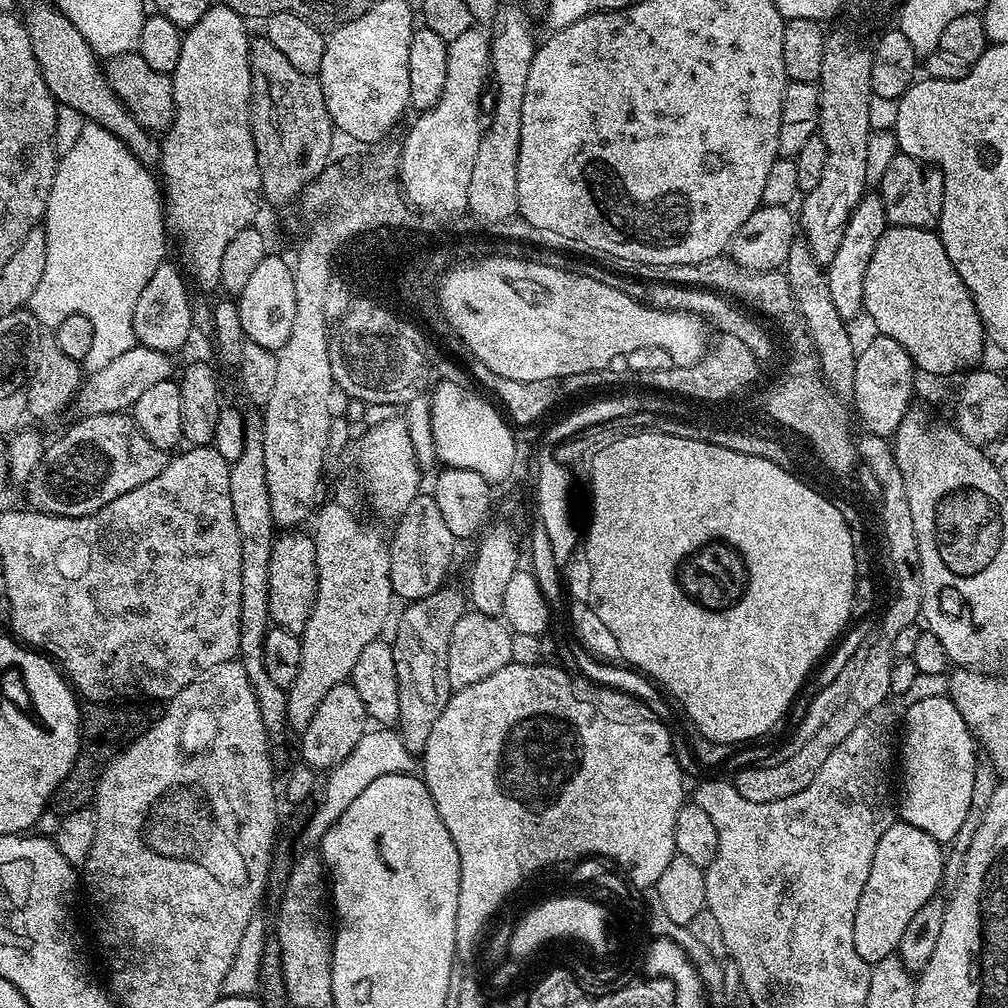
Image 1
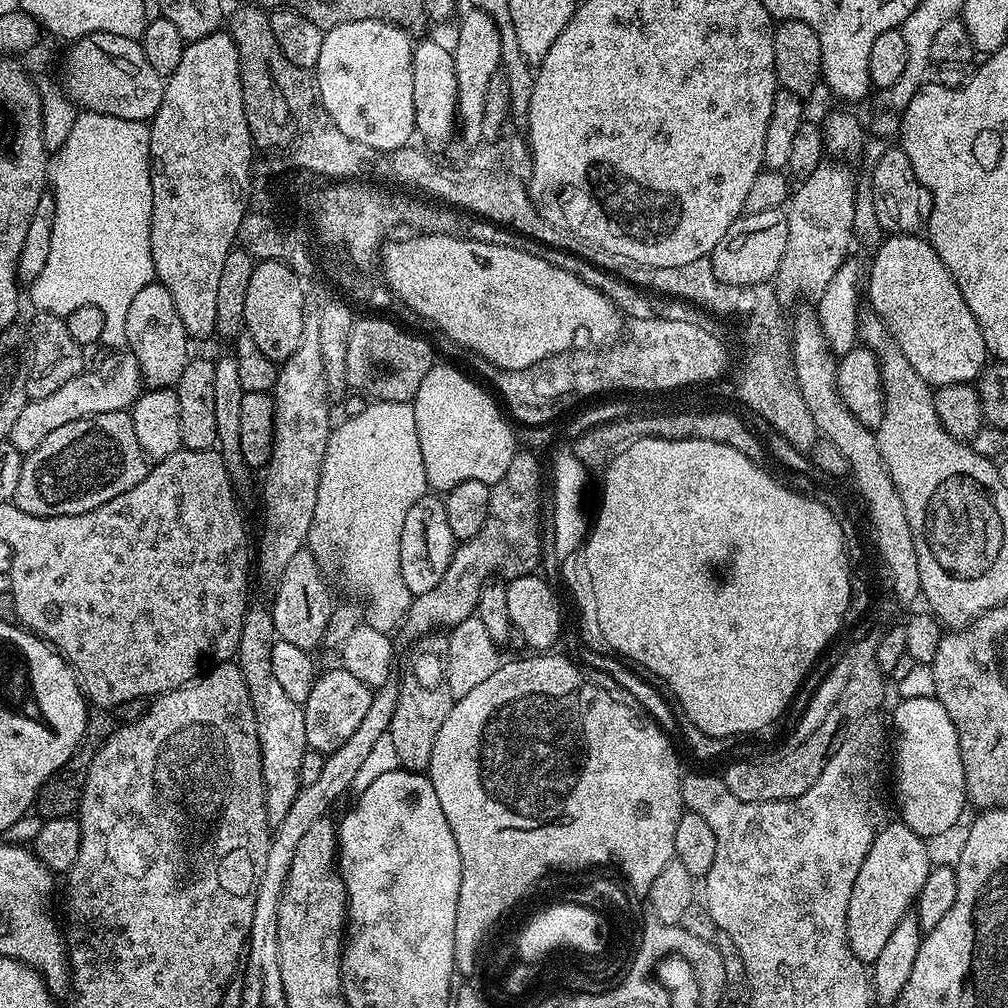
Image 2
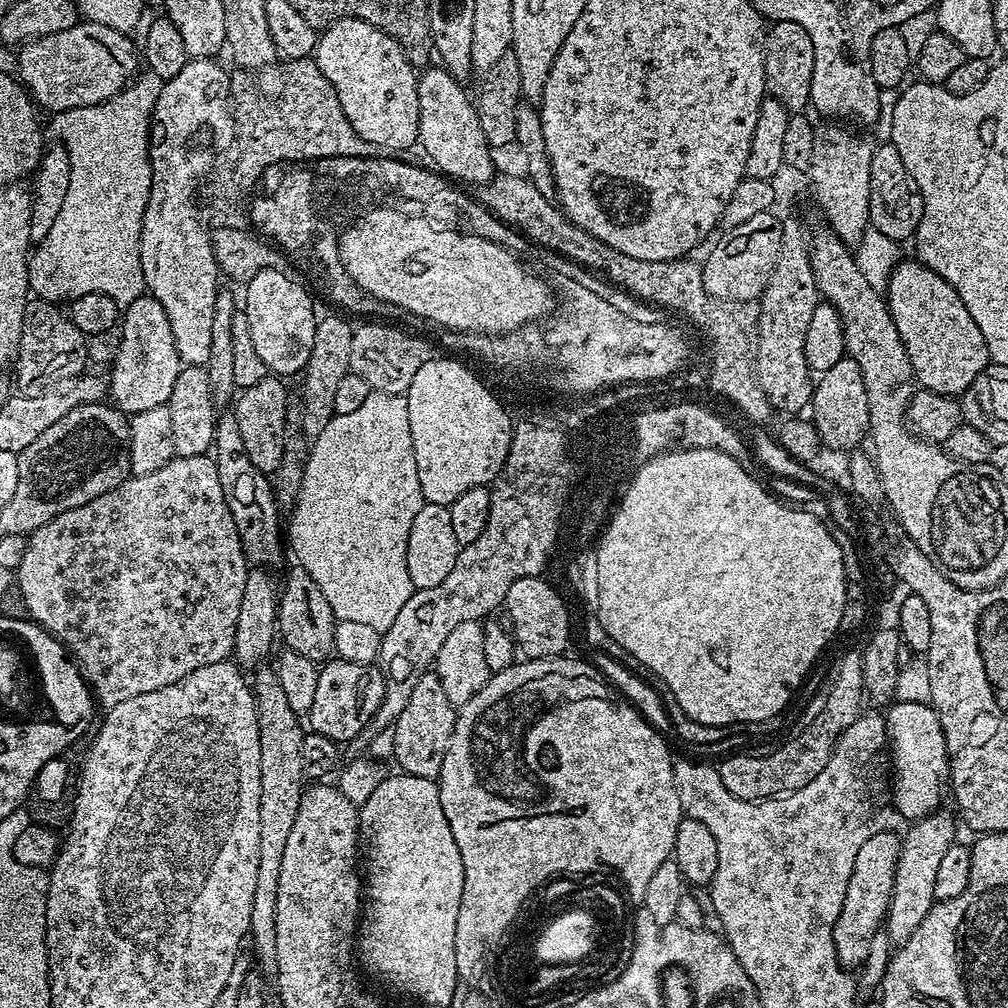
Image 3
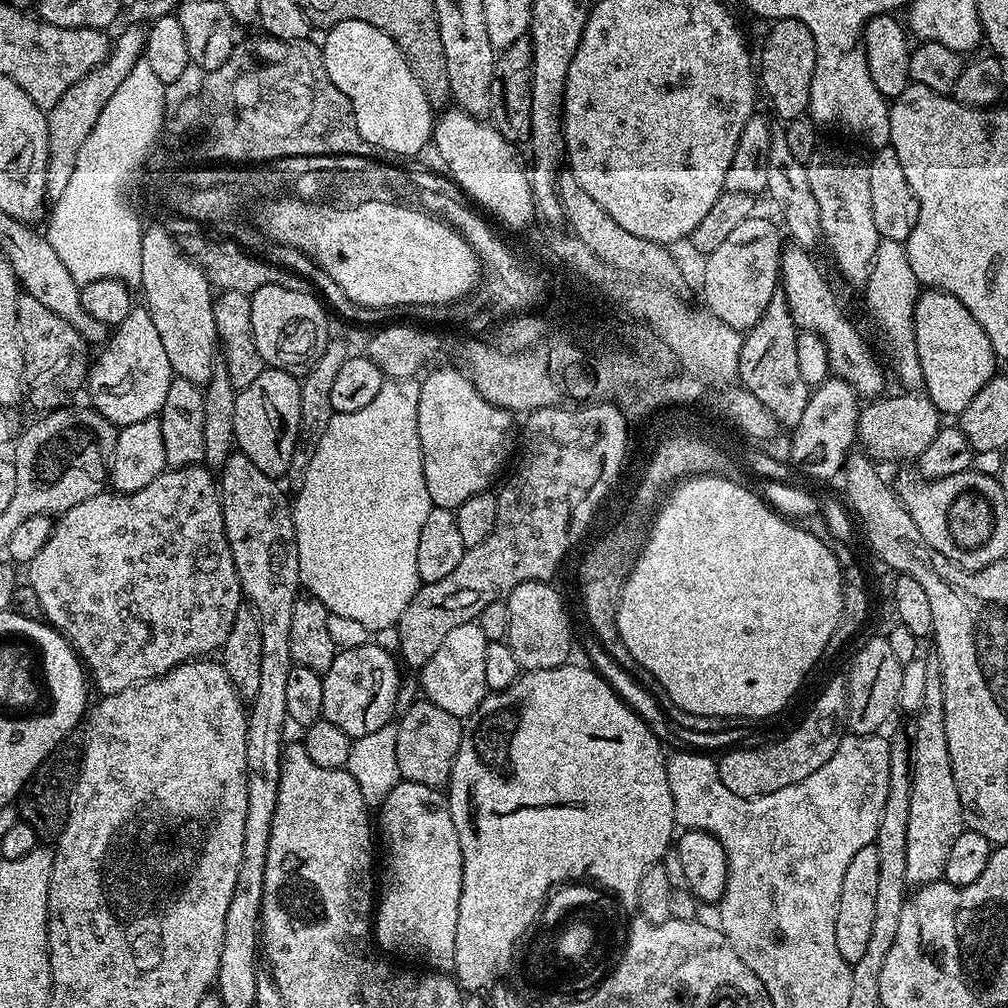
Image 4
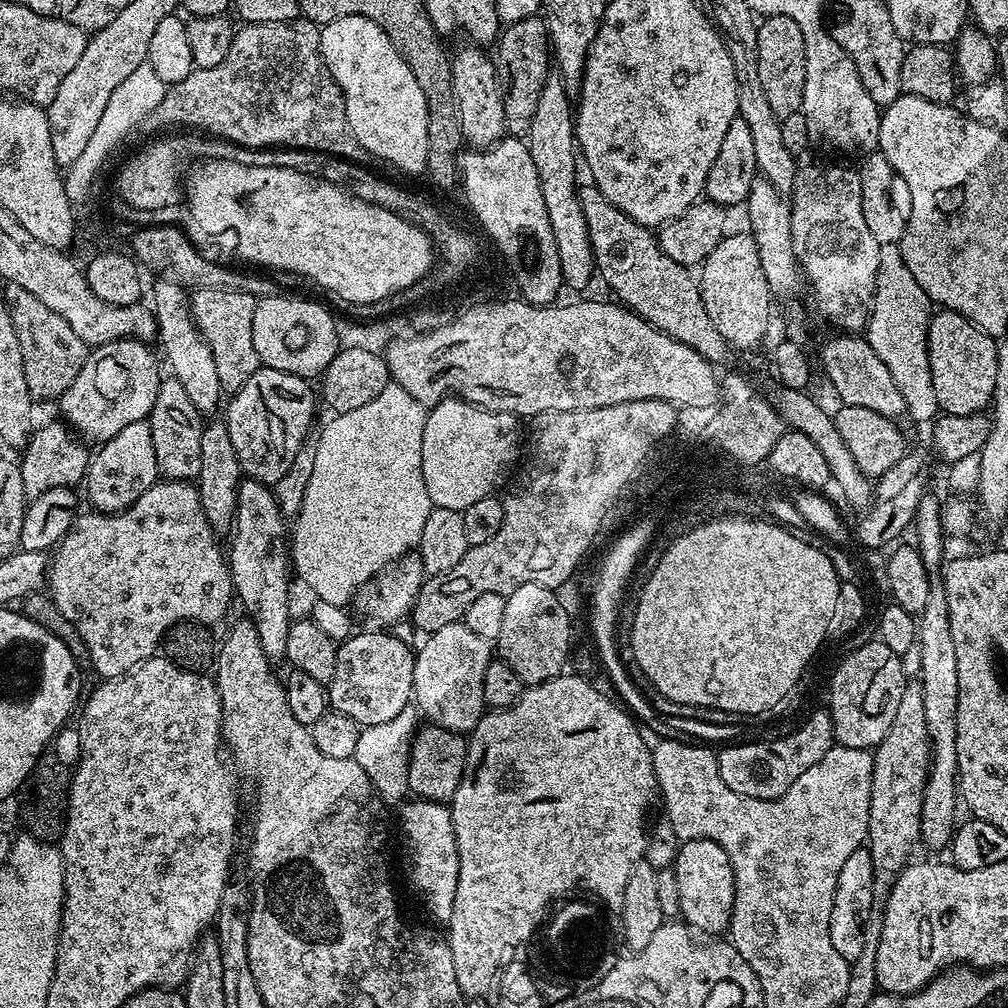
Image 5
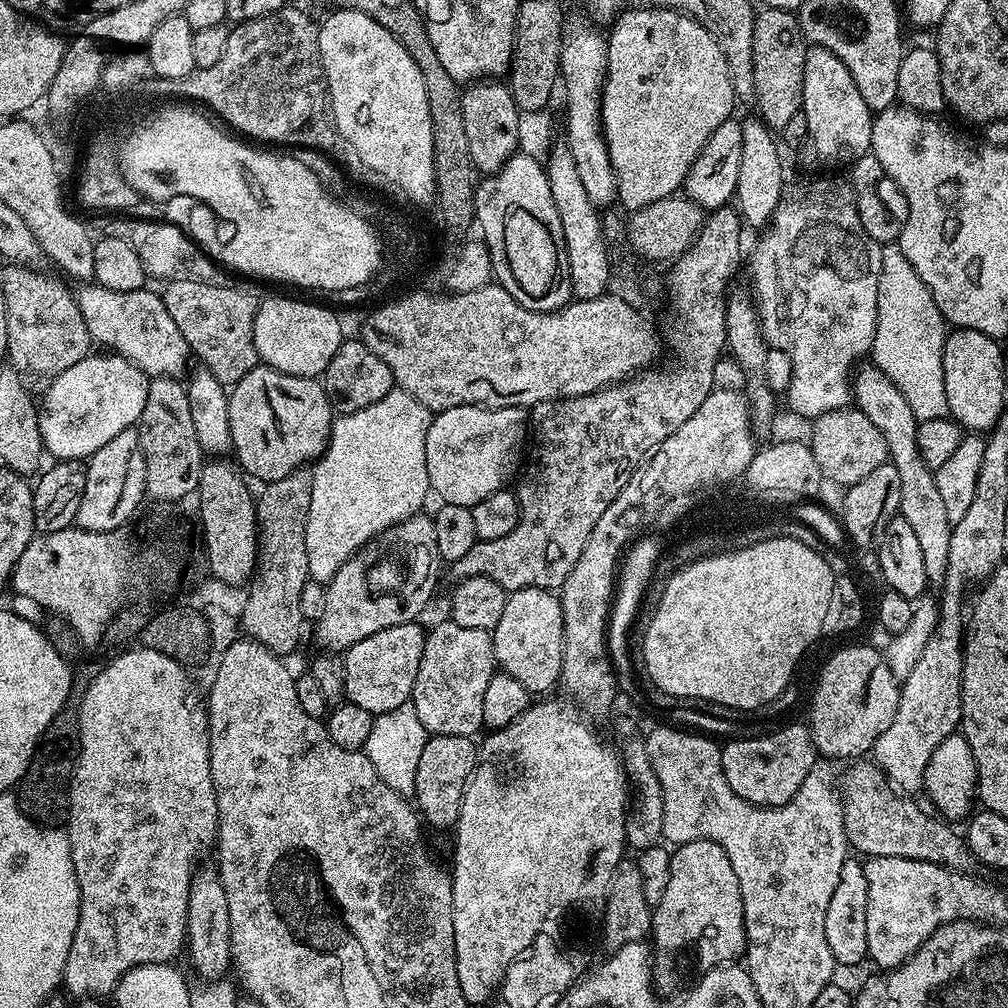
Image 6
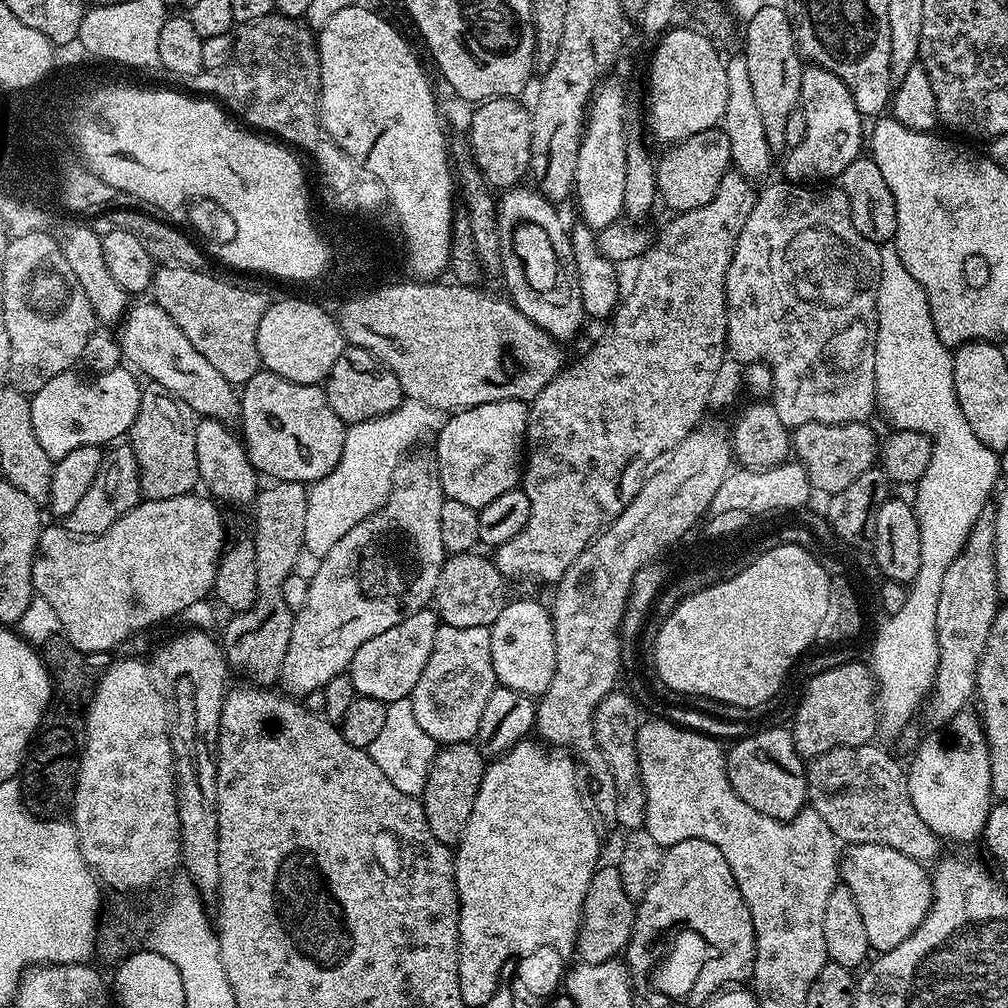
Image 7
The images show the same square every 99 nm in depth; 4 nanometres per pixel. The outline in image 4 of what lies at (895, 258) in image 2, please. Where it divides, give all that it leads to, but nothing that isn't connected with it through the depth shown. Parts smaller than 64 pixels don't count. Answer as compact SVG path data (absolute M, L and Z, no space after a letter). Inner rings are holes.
M921 291L916 298L912 322L914 346L918 352L918 362L922 366L923 391L945 417L959 417L960 412L966 410L970 402L974 402L974 394L978 394L978 390L982 390L982 386L986 386L986 382L990 382L990 378L997 375L998 357L990 346L990 338L986 338L986 330L982 330L982 326L974 322L974 314L970 314L970 310L966 310L966 306L958 302L958 298L945 292Z

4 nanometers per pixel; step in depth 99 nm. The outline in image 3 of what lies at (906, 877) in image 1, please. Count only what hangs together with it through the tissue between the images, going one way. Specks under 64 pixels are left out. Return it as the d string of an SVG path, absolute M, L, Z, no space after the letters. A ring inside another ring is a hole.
M892 830L879 832L858 849L854 858L854 871L846 885L842 914L838 914L838 922L834 922L834 950L846 970L859 969L866 962L866 954L870 954L870 942L874 942L874 934L883 929L894 890L900 842L901 837L895 836Z

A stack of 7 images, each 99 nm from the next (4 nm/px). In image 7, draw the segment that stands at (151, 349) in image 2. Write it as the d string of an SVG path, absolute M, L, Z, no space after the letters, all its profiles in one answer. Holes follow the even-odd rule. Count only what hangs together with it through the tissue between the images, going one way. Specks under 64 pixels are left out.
M127 367L84 376L78 373L73 370L58 374L58 378L50 378L42 390L30 396L30 418L34 422L34 434L38 434L42 450L46 450L54 462L70 454L70 450L78 450L78 446L108 446L119 441L123 437L120 435L123 432L125 435L131 429L138 414L142 384Z

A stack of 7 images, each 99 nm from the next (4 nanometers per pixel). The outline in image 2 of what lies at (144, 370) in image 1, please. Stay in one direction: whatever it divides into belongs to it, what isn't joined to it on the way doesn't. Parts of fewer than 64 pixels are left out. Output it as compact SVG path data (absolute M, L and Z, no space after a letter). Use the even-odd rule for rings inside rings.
M116 350L108 354L97 368L91 368L79 372L77 376L70 378L70 382L58 386L54 394L28 401L8 435L8 440L19 452L27 454L34 451L53 430L58 430L58 426L66 426L66 422L78 422L78 418L90 418L94 414L131 409L132 403L142 391L140 367L134 354L130 350Z

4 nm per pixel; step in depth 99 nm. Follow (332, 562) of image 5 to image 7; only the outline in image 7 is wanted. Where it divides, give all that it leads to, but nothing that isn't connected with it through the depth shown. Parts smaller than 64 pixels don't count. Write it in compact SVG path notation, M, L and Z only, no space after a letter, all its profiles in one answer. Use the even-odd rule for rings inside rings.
M405 399L390 414L347 425L342 454L334 470L308 488L304 546L309 553L313 552L313 557L326 555L334 542L350 534L358 522L377 512L388 501L400 461L417 447L419 436L433 435L438 424L436 420L438 413L430 406Z

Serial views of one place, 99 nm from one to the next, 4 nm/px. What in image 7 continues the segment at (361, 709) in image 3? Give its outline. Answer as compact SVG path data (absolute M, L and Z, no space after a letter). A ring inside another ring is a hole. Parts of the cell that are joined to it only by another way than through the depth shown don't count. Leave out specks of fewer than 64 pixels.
M427 607L418 610L418 614L410 614L406 622L398 622L398 626L390 626L390 630L362 642L346 673L354 682L356 693L385 702L411 697L422 670L426 670L426 662L430 662L440 625L435 611Z

